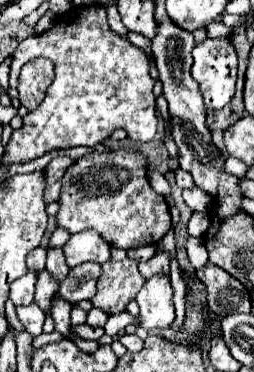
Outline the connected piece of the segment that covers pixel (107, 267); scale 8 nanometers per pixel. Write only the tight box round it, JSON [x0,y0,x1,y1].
[91,260,145,314]

